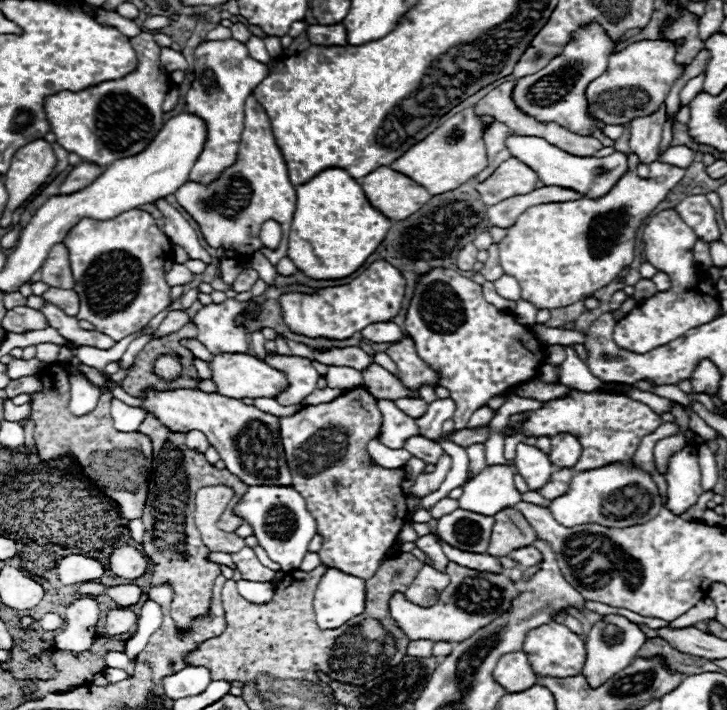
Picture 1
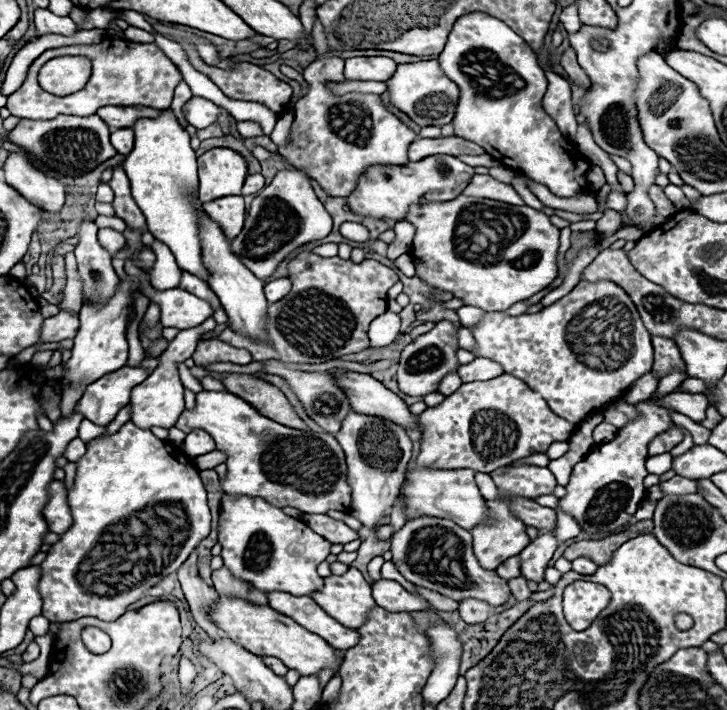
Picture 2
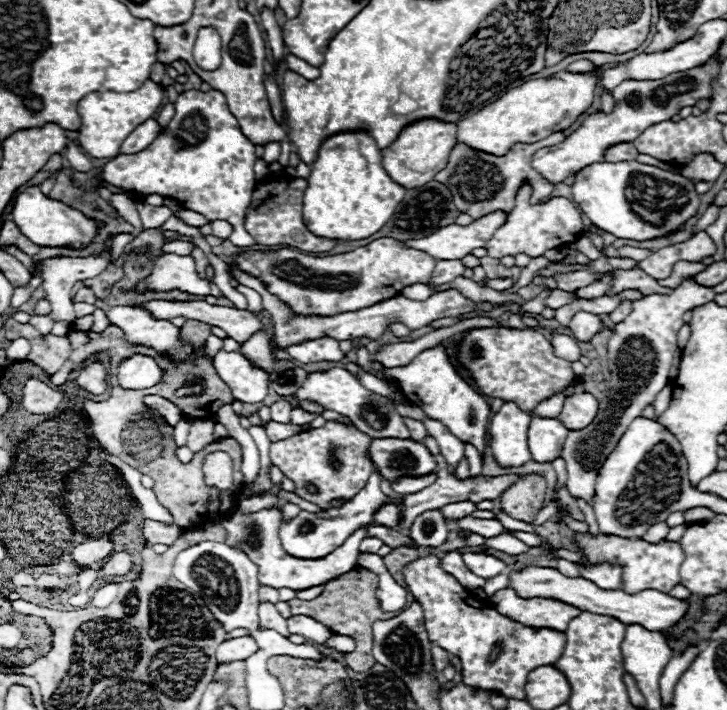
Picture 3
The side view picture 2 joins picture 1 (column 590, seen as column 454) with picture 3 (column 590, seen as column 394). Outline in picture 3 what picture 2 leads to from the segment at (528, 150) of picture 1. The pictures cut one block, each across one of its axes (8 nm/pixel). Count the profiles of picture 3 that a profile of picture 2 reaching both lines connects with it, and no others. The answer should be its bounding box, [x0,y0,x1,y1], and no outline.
[572,160,700,240]

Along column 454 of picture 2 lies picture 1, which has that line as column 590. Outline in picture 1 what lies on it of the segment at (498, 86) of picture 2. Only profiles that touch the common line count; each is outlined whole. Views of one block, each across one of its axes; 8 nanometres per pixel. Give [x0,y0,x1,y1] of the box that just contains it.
[512,22,616,136]

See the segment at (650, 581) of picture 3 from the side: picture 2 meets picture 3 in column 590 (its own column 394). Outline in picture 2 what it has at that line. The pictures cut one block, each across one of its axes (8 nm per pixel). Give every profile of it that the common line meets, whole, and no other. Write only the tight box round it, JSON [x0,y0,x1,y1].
[392,518,510,606]

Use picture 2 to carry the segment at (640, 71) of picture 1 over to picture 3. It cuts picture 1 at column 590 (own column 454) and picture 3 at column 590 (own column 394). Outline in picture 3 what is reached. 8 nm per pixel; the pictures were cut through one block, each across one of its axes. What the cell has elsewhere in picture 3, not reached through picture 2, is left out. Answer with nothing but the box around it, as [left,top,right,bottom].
[456,70,598,156]

